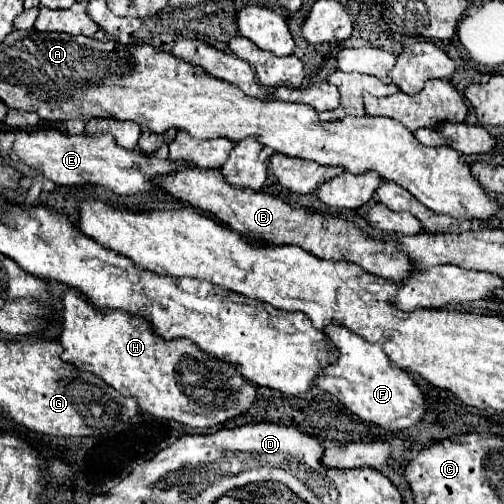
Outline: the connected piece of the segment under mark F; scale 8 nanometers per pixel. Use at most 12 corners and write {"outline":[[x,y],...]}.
{"outline":[[344,326],[324,332],[340,358],[318,376],[360,420],[406,430],[424,392]]}

